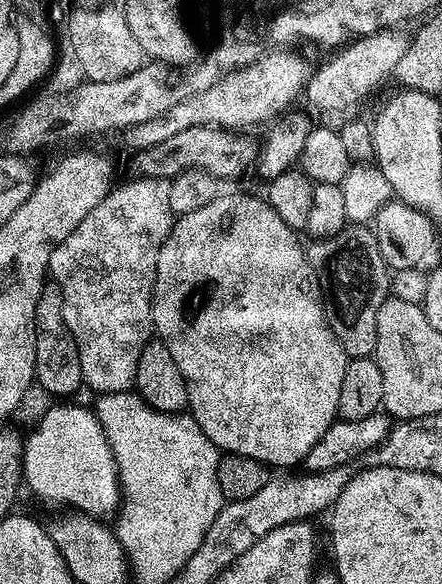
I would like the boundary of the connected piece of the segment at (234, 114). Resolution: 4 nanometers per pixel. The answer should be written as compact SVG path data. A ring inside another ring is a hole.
M270 53L251 65L220 75L209 87L189 94L181 99L181 103L169 107L169 111L161 111L161 115L154 119L145 119L145 123L131 126L125 133L131 150L157 147L157 143L165 143L165 139L178 135L180 131L189 131L189 127L217 125L220 129L247 131L250 125L274 122L294 106L291 104L295 96L304 92L313 69L299 53Z

